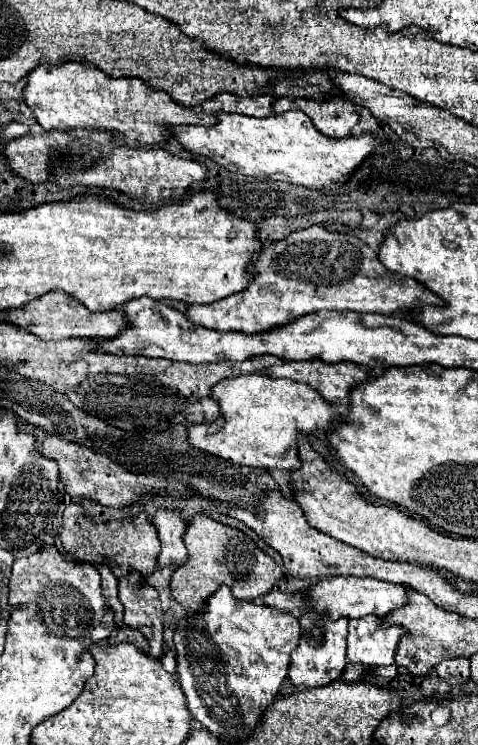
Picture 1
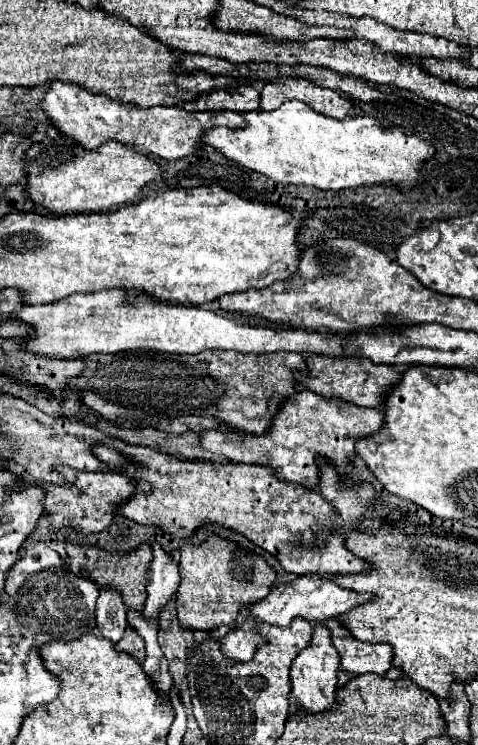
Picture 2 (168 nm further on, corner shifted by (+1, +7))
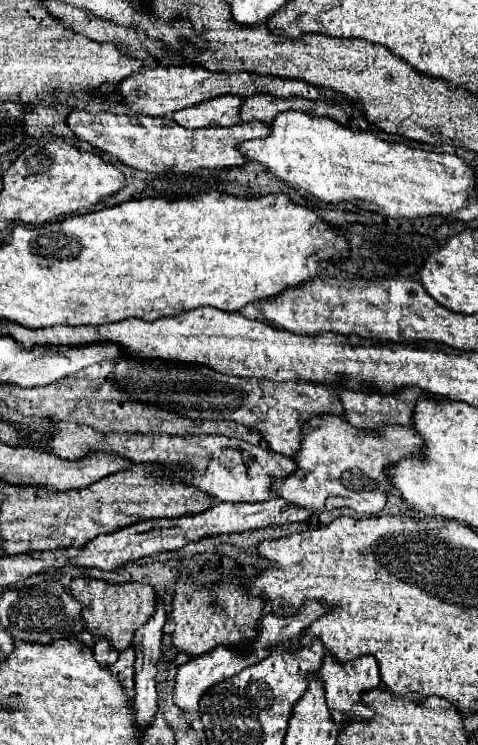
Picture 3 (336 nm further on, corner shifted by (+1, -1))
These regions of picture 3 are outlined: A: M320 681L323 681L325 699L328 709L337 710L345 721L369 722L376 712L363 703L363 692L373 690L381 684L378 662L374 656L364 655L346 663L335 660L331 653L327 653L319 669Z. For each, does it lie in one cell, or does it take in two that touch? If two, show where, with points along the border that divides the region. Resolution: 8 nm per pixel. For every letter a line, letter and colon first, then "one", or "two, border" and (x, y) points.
A: one

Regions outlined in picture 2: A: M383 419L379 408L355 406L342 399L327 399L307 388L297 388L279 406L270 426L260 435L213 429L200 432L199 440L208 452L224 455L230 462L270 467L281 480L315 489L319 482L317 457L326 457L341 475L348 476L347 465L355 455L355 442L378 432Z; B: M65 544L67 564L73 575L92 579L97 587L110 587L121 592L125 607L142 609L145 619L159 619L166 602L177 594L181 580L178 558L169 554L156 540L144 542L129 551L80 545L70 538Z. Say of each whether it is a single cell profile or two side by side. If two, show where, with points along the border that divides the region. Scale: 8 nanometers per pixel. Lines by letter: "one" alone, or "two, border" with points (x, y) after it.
A: one
B: two, border (151, 543), (152, 556), (151, 562), (147, 567), (145, 581), (146, 597), (141, 608)

